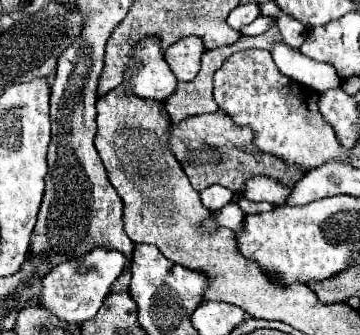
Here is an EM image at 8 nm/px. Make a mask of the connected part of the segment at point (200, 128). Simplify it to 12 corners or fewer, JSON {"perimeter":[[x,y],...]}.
{"perimeter":[[225,111],[171,125],[169,147],[197,191],[245,195],[251,177],[305,171],[253,145]]}

